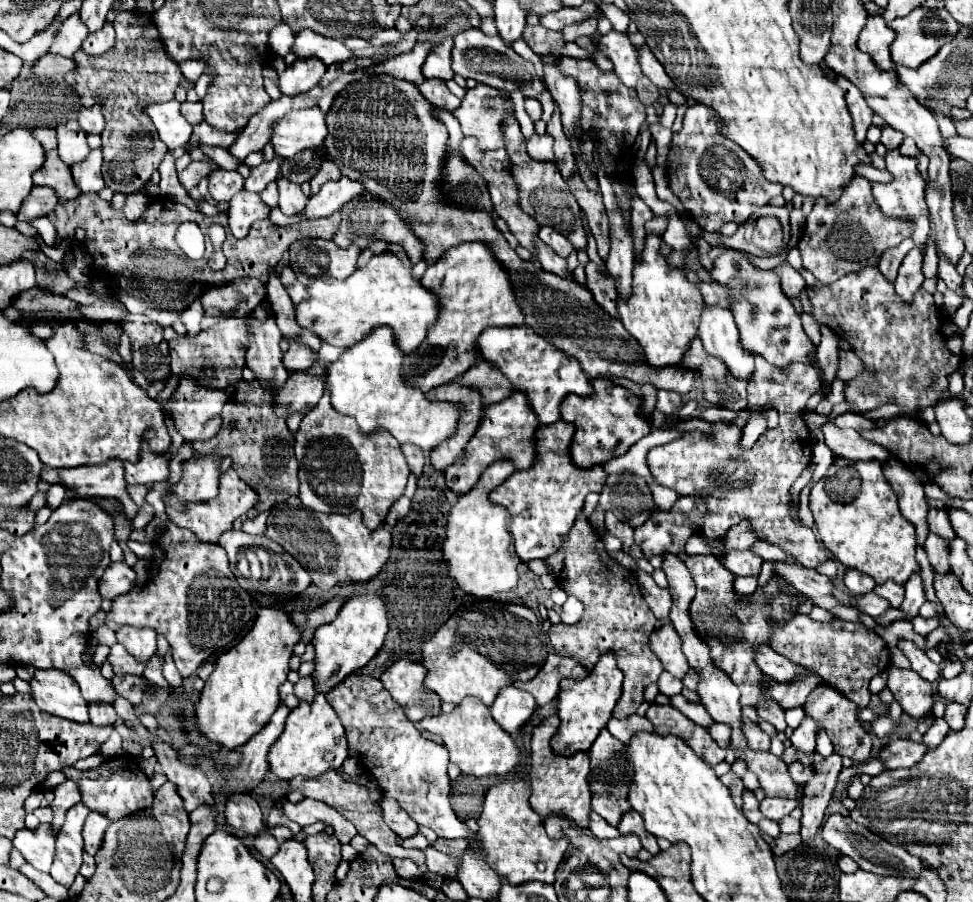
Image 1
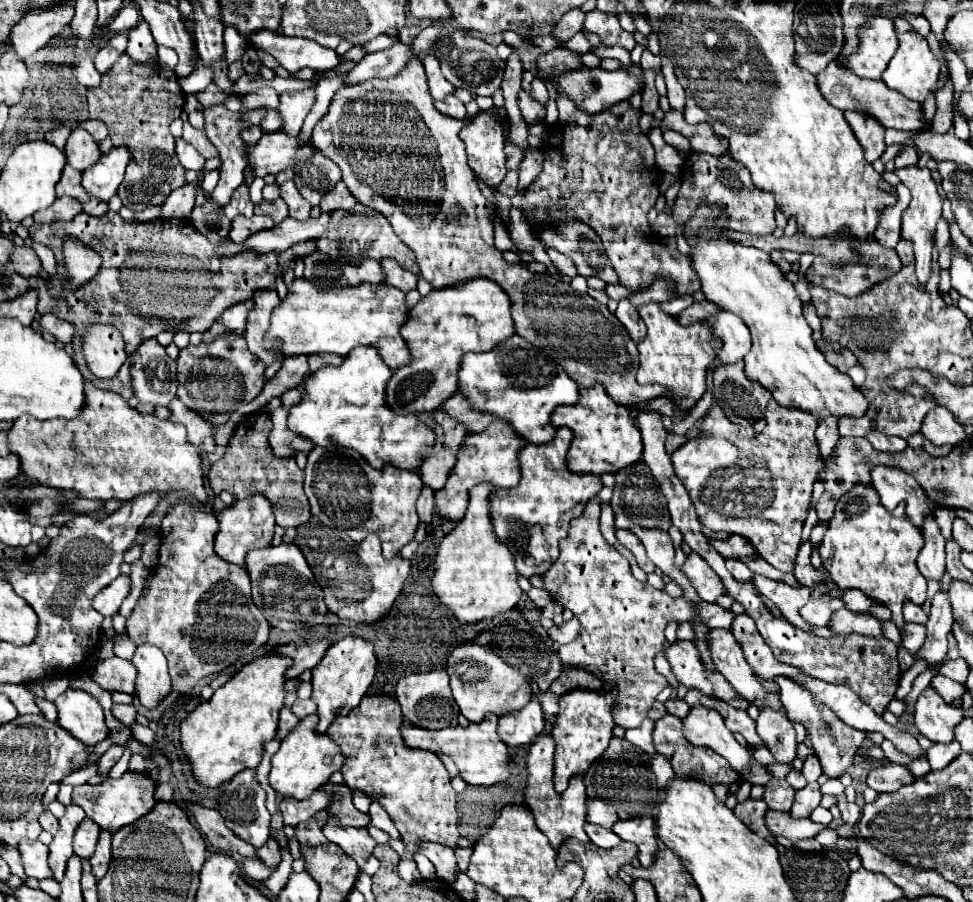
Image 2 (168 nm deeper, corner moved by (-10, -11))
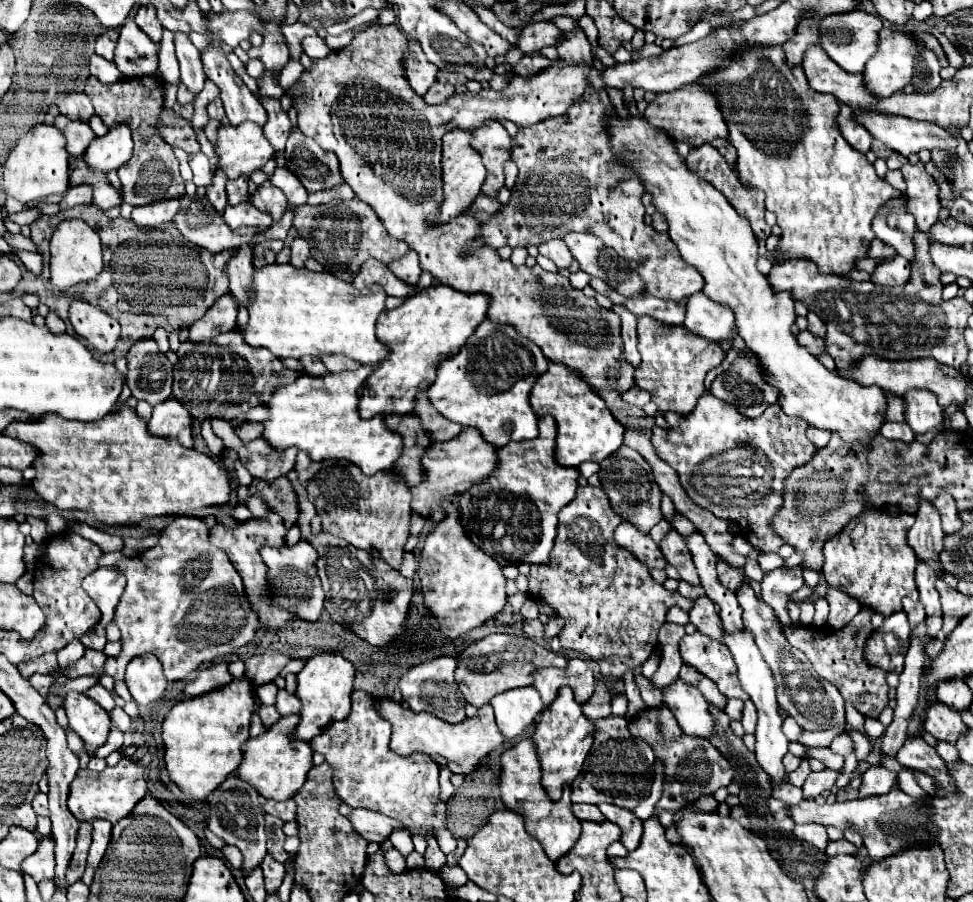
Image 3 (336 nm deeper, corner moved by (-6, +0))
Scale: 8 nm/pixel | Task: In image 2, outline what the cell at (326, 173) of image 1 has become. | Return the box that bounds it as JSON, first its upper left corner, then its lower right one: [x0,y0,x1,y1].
[319,182,357,212]

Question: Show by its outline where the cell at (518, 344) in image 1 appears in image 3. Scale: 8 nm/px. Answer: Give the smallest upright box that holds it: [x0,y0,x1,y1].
[427,319,549,447]

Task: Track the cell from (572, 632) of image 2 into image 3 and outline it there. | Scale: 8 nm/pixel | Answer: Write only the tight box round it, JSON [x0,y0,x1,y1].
[525,619,545,641]

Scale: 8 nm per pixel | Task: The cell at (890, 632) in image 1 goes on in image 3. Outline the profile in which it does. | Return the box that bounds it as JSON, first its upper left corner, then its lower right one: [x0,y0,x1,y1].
[823,505,919,617]

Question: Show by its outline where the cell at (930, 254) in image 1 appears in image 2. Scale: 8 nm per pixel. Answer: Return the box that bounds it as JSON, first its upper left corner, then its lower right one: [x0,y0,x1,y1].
[935,218,951,250]

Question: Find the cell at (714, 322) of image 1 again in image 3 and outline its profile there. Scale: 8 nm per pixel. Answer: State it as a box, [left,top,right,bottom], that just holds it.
[683,293,737,343]

